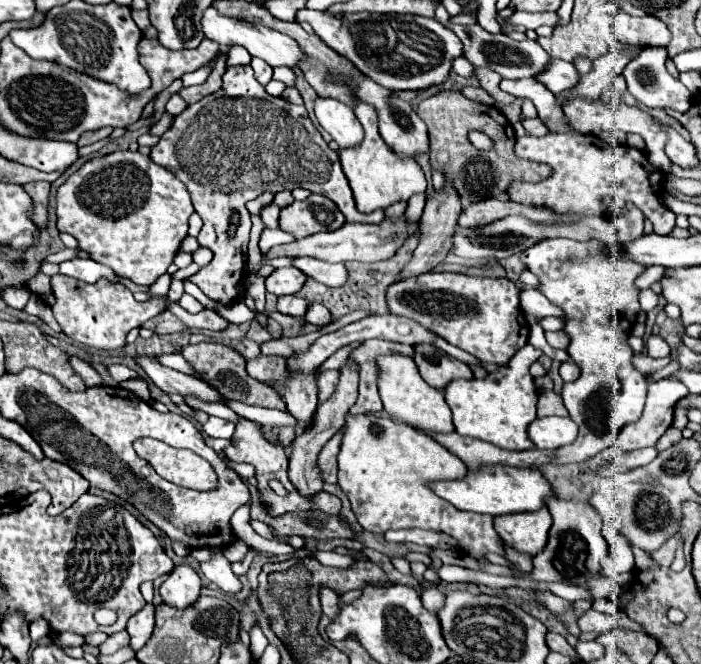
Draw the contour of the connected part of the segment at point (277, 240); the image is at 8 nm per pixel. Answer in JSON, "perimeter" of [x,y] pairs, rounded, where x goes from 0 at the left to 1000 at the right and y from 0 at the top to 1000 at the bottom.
{"perimeter":[[[378,343],[378,346],[372,349],[369,373],[372,373],[372,380],[378,383],[378,380],[384,380],[389,370],[409,367],[409,364],[418,364],[418,361],[421,361],[421,358],[418,358],[415,352],[409,352],[409,349],[404,349],[404,346],[384,346],[384,343]]]}

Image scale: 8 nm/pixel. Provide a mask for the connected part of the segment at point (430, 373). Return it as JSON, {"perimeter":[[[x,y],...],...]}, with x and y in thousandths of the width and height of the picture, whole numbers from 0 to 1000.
{"perimeter":[[[598,518],[592,521],[592,539],[589,539],[598,551],[601,566],[623,587],[632,587],[641,575],[663,569],[672,572],[675,560],[666,548],[638,536],[635,530],[629,530],[626,524],[618,524],[612,518]]]}

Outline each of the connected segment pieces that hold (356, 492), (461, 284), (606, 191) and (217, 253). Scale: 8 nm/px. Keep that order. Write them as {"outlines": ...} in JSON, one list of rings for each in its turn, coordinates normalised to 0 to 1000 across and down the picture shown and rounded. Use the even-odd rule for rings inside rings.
{"outlines":[[[[535,623],[495,627],[481,693],[481,729],[495,744],[509,786],[521,798],[535,804],[572,795],[632,801],[646,807],[655,825],[683,846],[695,846],[692,837],[698,831],[720,834],[718,813],[703,792],[703,777],[652,768],[612,735],[612,729],[623,723],[658,723],[666,717],[666,702],[612,654],[558,630],[538,630]]],[[[606,410],[555,428],[549,452],[555,470],[578,476],[675,533],[686,545],[718,551],[752,518],[755,488],[740,461],[740,431],[726,419],[686,419],[652,410]]],[[[780,202],[775,208],[746,205],[735,214],[735,235],[753,241],[777,244],[789,253],[783,271],[769,277],[732,274],[726,283],[726,298],[746,307],[775,307],[795,319],[829,319],[860,325],[866,319],[857,304],[860,295],[880,295],[892,304],[903,304],[929,334],[937,352],[954,352],[963,340],[963,322],[940,304],[940,274],[946,268],[937,253],[932,253],[920,229],[889,220],[866,217],[852,205],[835,202]]],[[[327,99],[318,111],[318,130],[307,142],[292,145],[290,151],[267,160],[250,181],[247,190],[230,205],[230,211],[215,223],[215,241],[227,250],[247,259],[272,292],[272,304],[278,310],[278,319],[290,331],[290,343],[281,355],[284,370],[292,370],[304,380],[304,392],[287,404],[281,413],[275,413],[270,422],[278,425],[290,443],[312,458],[335,458],[344,446],[341,425],[352,416],[352,367],[355,367],[355,346],[358,346],[358,322],[352,316],[352,304],[372,295],[375,289],[398,289],[398,286],[421,286],[421,283],[438,283],[449,292],[472,298],[484,316],[492,325],[492,334],[512,334],[512,337],[544,337],[549,331],[549,322],[526,322],[515,325],[504,307],[504,292],[498,283],[498,274],[492,271],[492,262],[486,256],[484,229],[472,226],[461,205],[447,190],[438,163],[421,160],[415,154],[407,154],[404,148],[384,145],[378,133],[364,120],[361,102],[352,99]],[[330,316],[338,316],[344,322],[344,334],[338,343],[335,358],[324,358],[324,340],[327,340],[327,322]]]]}

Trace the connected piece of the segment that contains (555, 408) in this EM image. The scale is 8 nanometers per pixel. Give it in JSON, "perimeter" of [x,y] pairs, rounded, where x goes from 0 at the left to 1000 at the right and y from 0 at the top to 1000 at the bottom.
{"perimeter":[[[772,590],[766,602],[766,627],[809,627],[803,602],[792,590]]]}

